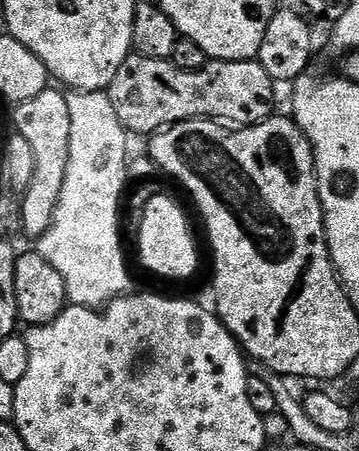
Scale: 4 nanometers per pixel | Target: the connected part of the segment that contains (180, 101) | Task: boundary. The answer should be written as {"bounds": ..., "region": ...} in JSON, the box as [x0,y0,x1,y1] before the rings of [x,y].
{"bounds":[108,53,277,136],"region":[[[133,53],[118,68],[108,86],[110,104],[129,135],[151,136],[191,118],[211,118],[236,128],[256,126],[273,117],[277,83],[266,76],[259,60],[251,62],[209,61],[201,70],[183,70],[171,60],[147,58]]]}

